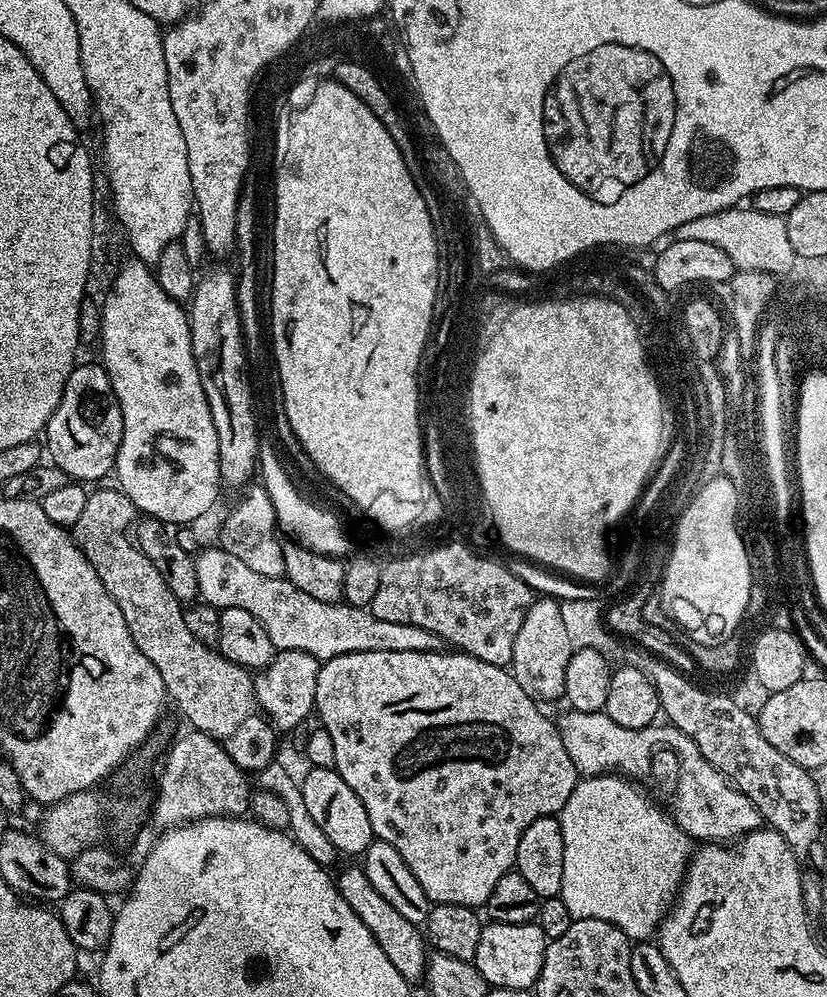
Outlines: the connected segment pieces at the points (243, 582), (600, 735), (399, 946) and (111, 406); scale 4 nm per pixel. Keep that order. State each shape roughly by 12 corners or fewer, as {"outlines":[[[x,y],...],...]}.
{"outlines":[[[221,546],[195,562],[199,599],[250,610],[279,651],[438,652],[422,626],[318,602]],[[565,713],[581,777],[652,779],[693,841],[761,827],[754,802],[682,730]],[[342,869],[334,883],[366,922],[394,970],[423,981],[426,936],[366,878]],[[77,363],[42,433],[73,481],[116,467],[122,410],[103,363]]]}

